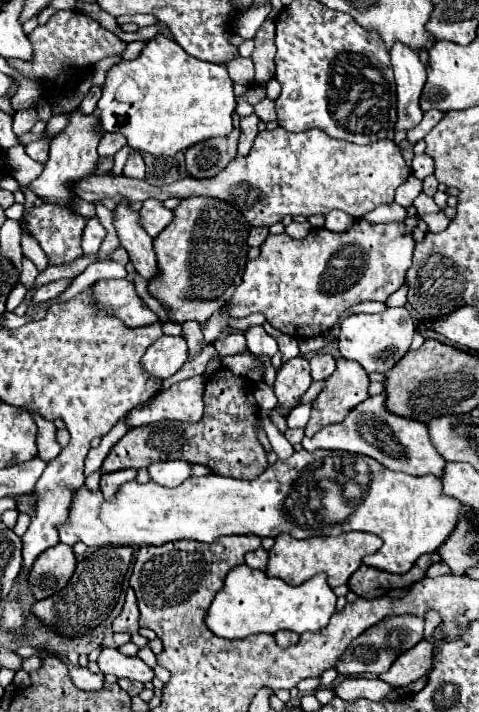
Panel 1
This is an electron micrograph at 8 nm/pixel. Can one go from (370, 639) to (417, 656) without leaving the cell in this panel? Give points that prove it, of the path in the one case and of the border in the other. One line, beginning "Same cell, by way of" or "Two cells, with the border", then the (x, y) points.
Two cells, with the border (379, 677), (391, 669), (393, 662), (399, 656), (402, 656), (407, 650), (410, 650), (424, 639)

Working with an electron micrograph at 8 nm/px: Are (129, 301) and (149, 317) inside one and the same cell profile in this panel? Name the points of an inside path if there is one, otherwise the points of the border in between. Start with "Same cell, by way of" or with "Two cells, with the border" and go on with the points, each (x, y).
Same cell, by way of (136, 312)

